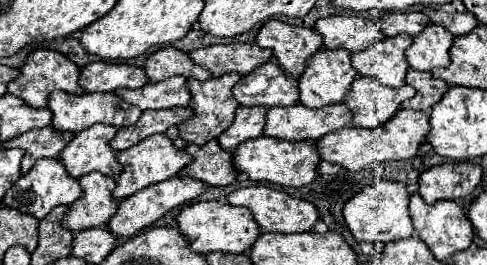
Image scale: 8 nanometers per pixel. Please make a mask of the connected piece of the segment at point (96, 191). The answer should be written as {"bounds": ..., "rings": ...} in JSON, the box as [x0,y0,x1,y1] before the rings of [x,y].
{"bounds":[64,173,118,233],"rings":[[[88,173],[80,177],[84,195],[70,205],[64,217],[64,227],[78,233],[92,227],[104,227],[118,211],[118,201],[112,197],[116,181],[102,173]]]}

